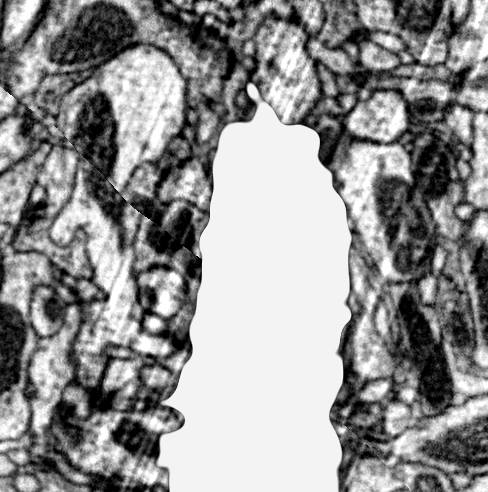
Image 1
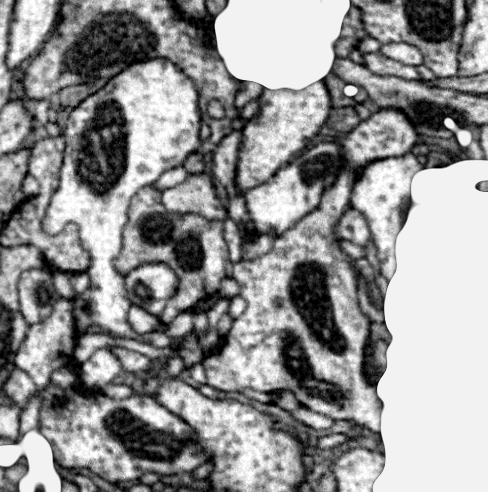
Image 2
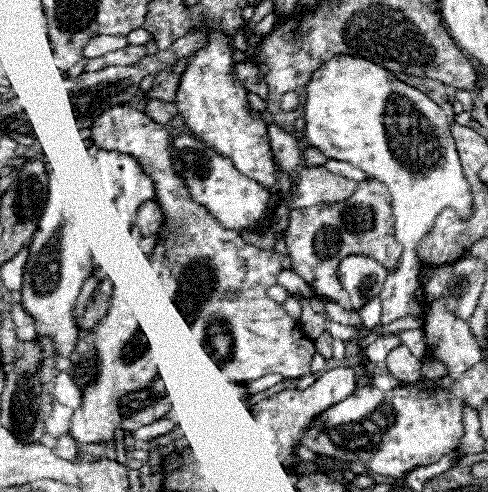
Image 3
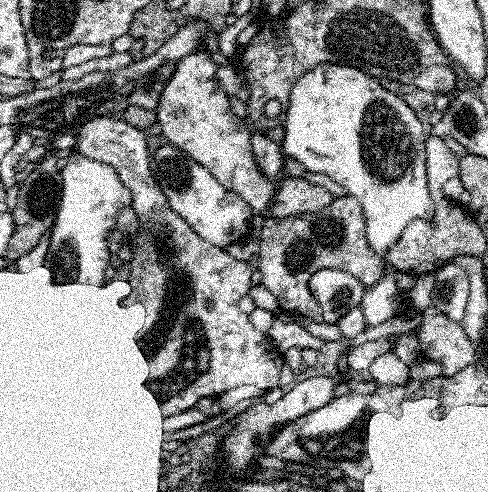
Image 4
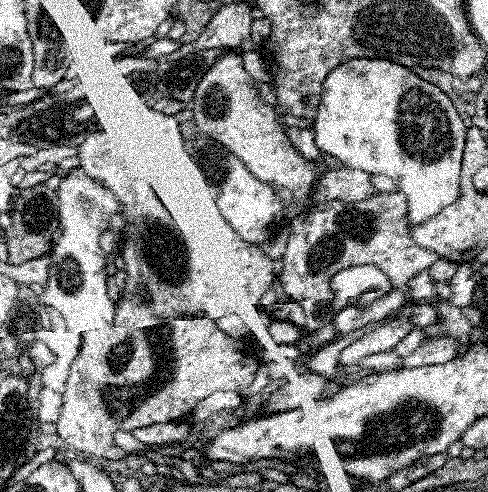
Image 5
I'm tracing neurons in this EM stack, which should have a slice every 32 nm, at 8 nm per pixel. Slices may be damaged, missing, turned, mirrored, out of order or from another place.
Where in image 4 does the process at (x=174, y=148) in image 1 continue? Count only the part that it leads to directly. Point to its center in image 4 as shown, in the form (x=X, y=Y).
(x=293, y=170)

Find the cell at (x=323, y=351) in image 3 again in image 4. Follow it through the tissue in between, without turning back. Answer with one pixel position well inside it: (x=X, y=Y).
(x=291, y=359)

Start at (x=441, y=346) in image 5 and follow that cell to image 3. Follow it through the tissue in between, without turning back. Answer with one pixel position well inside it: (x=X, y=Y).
(x=432, y=370)

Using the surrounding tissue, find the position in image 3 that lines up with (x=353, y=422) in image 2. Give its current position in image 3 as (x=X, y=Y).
(x=113, y=431)

